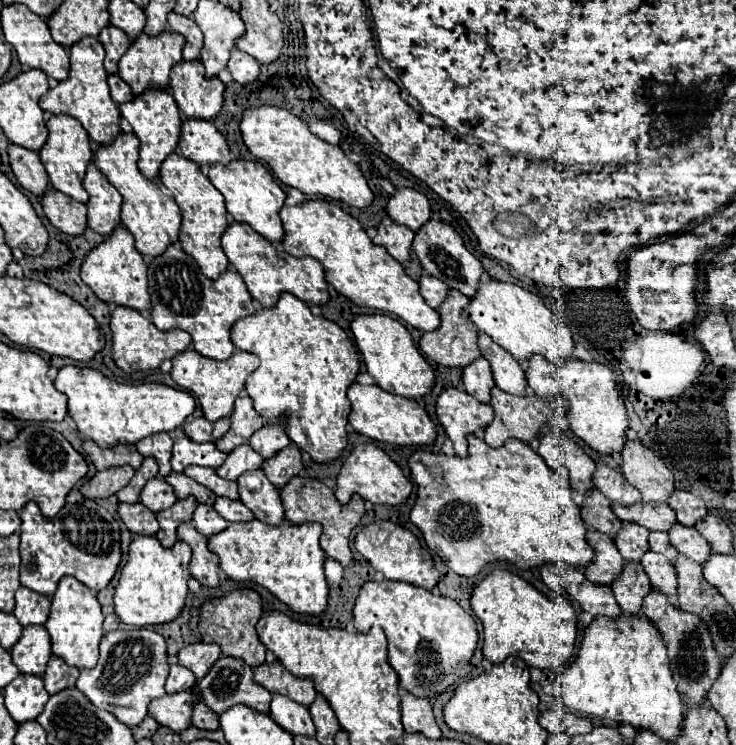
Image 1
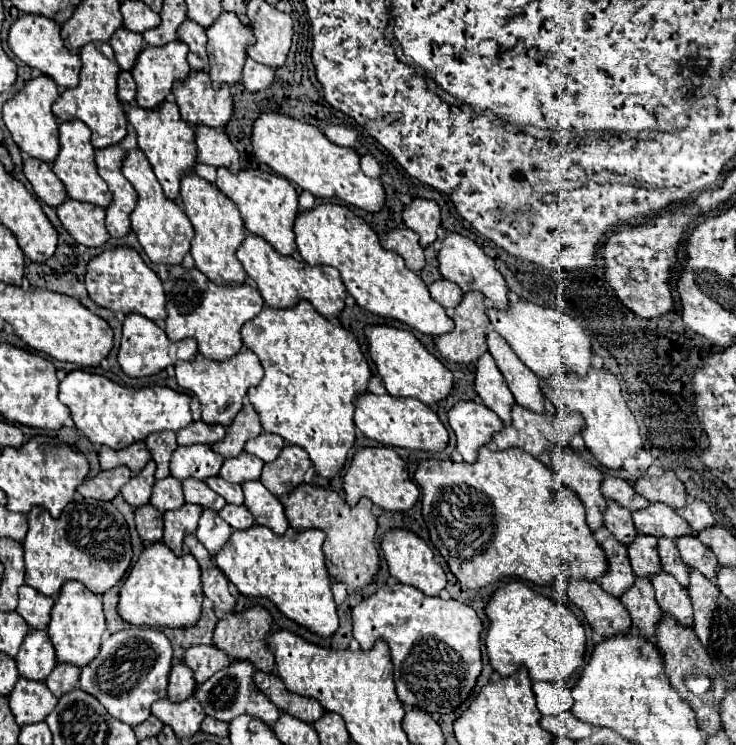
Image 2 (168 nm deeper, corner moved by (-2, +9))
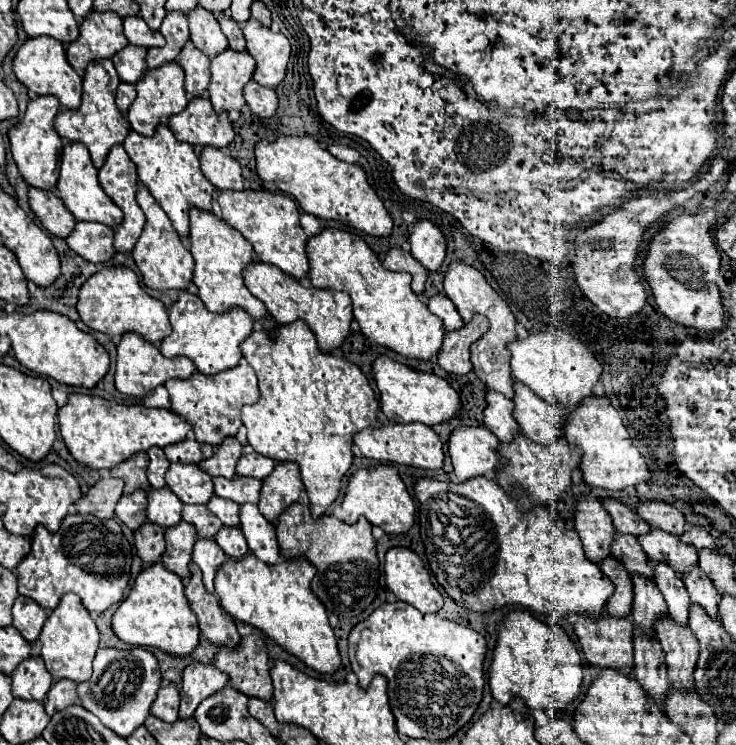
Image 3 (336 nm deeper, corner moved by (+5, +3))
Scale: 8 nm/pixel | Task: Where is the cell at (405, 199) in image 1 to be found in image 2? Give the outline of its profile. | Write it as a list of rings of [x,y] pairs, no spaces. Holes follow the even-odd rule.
[[[414,199],[406,209],[404,209],[404,223],[408,229],[418,233],[420,245],[428,247],[436,241],[436,233],[440,227],[440,209],[434,201],[428,199]]]

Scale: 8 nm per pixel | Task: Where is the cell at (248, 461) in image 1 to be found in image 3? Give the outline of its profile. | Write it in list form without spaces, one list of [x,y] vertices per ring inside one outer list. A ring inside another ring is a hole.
[[[215,477],[215,495],[231,499],[235,503],[257,503],[259,501],[259,491],[261,491],[261,481],[255,481],[253,477],[235,477],[227,481],[225,477]]]

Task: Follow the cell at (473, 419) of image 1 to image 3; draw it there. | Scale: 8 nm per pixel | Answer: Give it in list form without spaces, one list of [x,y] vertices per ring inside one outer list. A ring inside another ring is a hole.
[[[485,425],[453,429],[449,437],[449,455],[457,479],[465,481],[495,471],[501,463],[495,453],[497,443],[499,439]]]

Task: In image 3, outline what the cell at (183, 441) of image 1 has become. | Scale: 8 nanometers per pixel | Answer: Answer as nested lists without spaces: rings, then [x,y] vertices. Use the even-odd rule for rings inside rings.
[[[171,465],[165,481],[183,503],[207,503],[213,495],[213,481],[199,465]]]

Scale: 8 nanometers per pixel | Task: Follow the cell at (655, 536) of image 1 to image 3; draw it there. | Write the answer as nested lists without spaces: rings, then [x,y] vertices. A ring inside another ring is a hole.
[[[661,561],[655,565],[655,583],[657,587],[661,589],[665,601],[667,601],[667,607],[669,607],[669,613],[671,617],[685,625],[687,623],[687,609],[689,609],[689,603],[691,599],[687,597],[687,589],[681,581],[681,577],[671,569],[671,565],[663,565]]]

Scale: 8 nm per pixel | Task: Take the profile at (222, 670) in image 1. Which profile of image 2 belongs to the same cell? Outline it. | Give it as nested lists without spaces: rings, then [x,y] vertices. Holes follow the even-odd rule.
[[[232,663],[230,667],[224,667],[216,675],[212,675],[202,687],[198,687],[194,691],[194,697],[202,705],[204,713],[218,721],[228,723],[240,715],[254,715],[256,719],[264,721],[268,727],[274,727],[274,723],[280,717],[280,711],[268,699],[262,699],[262,693],[254,687],[252,675],[254,667],[250,667],[250,663]]]

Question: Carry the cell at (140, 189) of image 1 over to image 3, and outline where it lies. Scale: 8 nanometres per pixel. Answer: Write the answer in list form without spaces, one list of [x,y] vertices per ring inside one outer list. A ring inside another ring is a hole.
[[[139,185],[139,189],[137,189],[137,203],[143,209],[147,221],[145,221],[145,227],[143,227],[143,233],[141,233],[139,241],[133,247],[133,259],[139,267],[145,283],[153,289],[159,289],[159,291],[187,289],[187,283],[193,277],[193,265],[195,265],[193,255],[183,245],[183,239],[179,237],[179,233],[175,233],[169,217],[157,205],[157,201],[149,193],[149,189],[143,187],[143,185]]]

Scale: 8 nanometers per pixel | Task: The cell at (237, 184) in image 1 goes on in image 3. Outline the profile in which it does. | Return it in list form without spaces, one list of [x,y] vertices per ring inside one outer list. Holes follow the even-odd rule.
[[[217,191],[217,201],[223,211],[223,219],[243,233],[247,241],[251,241],[259,261],[277,265],[287,275],[301,279],[309,271],[309,261],[305,255],[307,235],[299,225],[299,211],[291,197],[283,193],[271,191]]]

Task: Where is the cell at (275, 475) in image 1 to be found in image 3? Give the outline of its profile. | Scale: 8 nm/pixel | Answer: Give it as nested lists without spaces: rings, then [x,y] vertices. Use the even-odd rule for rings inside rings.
[[[291,461],[277,463],[261,487],[259,511],[267,517],[267,521],[275,523],[279,513],[299,499],[301,489],[303,483],[299,477],[299,465],[293,465]]]

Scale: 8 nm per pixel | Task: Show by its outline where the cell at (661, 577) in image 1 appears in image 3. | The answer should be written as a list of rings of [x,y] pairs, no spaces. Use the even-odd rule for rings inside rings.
[[[671,615],[655,621],[655,635],[665,651],[665,665],[669,669],[669,681],[677,689],[691,689],[693,669],[699,657],[699,645],[689,625],[675,625]]]

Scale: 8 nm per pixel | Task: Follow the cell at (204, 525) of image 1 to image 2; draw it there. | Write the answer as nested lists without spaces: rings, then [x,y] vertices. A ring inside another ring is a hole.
[[[204,511],[196,529],[198,541],[208,549],[210,557],[214,557],[230,539],[232,531],[226,527],[226,521],[216,511]]]

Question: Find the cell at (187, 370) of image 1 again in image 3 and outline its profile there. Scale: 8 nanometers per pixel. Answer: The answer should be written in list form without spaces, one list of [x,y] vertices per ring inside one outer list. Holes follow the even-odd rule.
[[[243,359],[237,367],[225,369],[217,375],[203,375],[195,371],[187,381],[171,379],[165,383],[171,399],[171,409],[189,421],[195,431],[195,439],[209,445],[219,445],[225,437],[237,435],[241,427],[241,407],[247,403],[255,403],[259,399],[259,387],[253,367]]]

